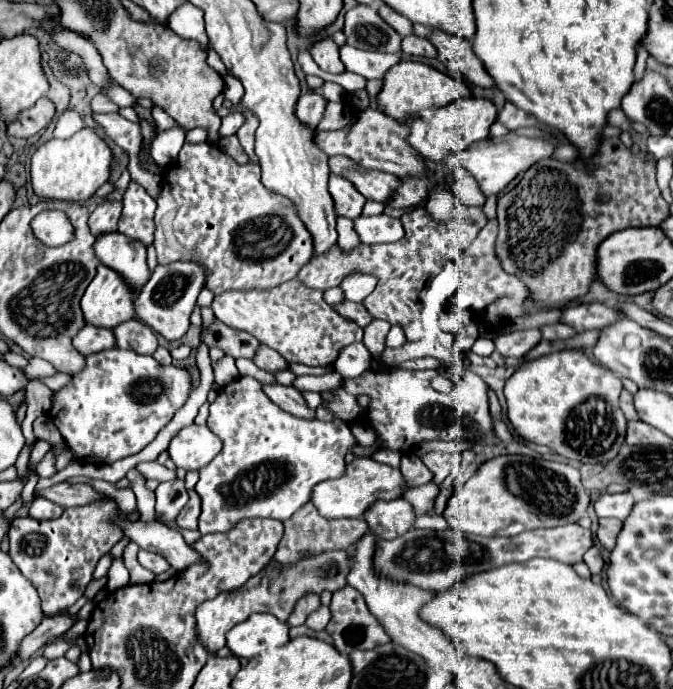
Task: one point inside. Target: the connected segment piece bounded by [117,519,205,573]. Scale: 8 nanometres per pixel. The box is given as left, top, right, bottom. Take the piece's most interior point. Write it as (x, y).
(154, 537)

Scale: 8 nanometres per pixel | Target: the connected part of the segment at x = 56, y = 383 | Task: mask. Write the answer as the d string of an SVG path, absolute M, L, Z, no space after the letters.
M56 373L54 376L46 378L46 379L37 379L36 381L41 381L47 387L49 387L53 391L57 391L68 384L71 380L71 376L66 375L64 373Z

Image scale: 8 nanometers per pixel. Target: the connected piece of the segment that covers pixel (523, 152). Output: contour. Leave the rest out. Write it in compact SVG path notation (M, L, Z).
M517 135L487 137L485 141L479 141L477 145L471 145L467 151L451 153L447 157L445 165L441 165L441 169L445 169L445 171L453 171L457 167L467 169L467 171L473 173L473 177L477 179L483 193L493 195L493 193L503 191L519 173L527 171L539 159L551 157L553 151L555 151L555 147L547 141L541 141L541 139L529 139L529 137L517 137Z

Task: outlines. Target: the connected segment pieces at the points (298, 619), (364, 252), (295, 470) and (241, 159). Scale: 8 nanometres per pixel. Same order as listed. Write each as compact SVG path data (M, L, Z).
M305 593L293 607L293 613L289 615L287 619L287 625L295 627L295 625L303 625L305 623L305 617L317 609L321 603L319 603L319 595L317 593Z
M419 205L413 211L405 211L401 223L405 229L405 237L401 241L379 245L361 243L351 251L342 251L334 244L323 255L311 259L297 277L309 287L325 291L339 286L349 273L374 275L378 283L363 305L375 319L385 319L391 325L403 325L407 341L436 341L434 334L439 331L458 334L460 322L456 322L456 307L469 308L455 297L461 287L459 259L463 251L469 249L479 229L487 225L483 207L463 207L455 219L439 223L427 213L425 205Z
M241 375L231 385L223 387L217 399L211 403L211 415L207 427L219 435L223 441L221 453L199 471L199 481L195 491L201 497L201 517L199 531L207 533L225 533L231 531L243 519L289 519L295 511L299 511L305 503L311 501L313 487L327 479L339 479L345 473L345 455L357 445L357 439L345 425L345 421L305 421L297 419L291 413L283 411L275 405L265 393L257 379L249 375Z
M237 135L221 139L221 141L219 141L219 145L221 145L221 149L225 149L225 153L229 153L237 163L247 163L247 161L249 161L247 153L243 151L243 147L241 147L241 145L239 145L239 141L237 141Z

